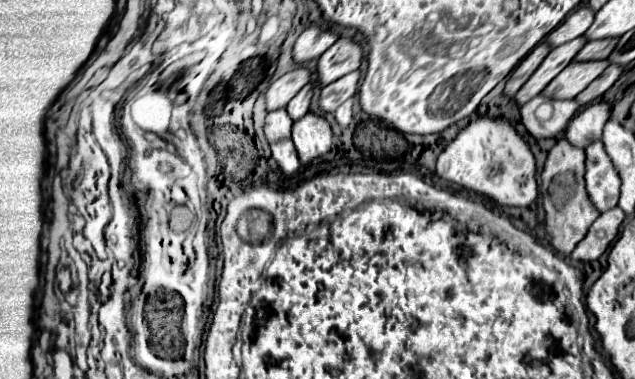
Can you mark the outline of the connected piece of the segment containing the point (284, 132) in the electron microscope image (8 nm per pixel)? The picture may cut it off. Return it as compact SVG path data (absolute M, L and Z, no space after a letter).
M278 109L274 113L266 115L266 123L264 123L264 135L268 143L278 143L282 139L290 137L290 127L292 121L286 113L286 109Z

